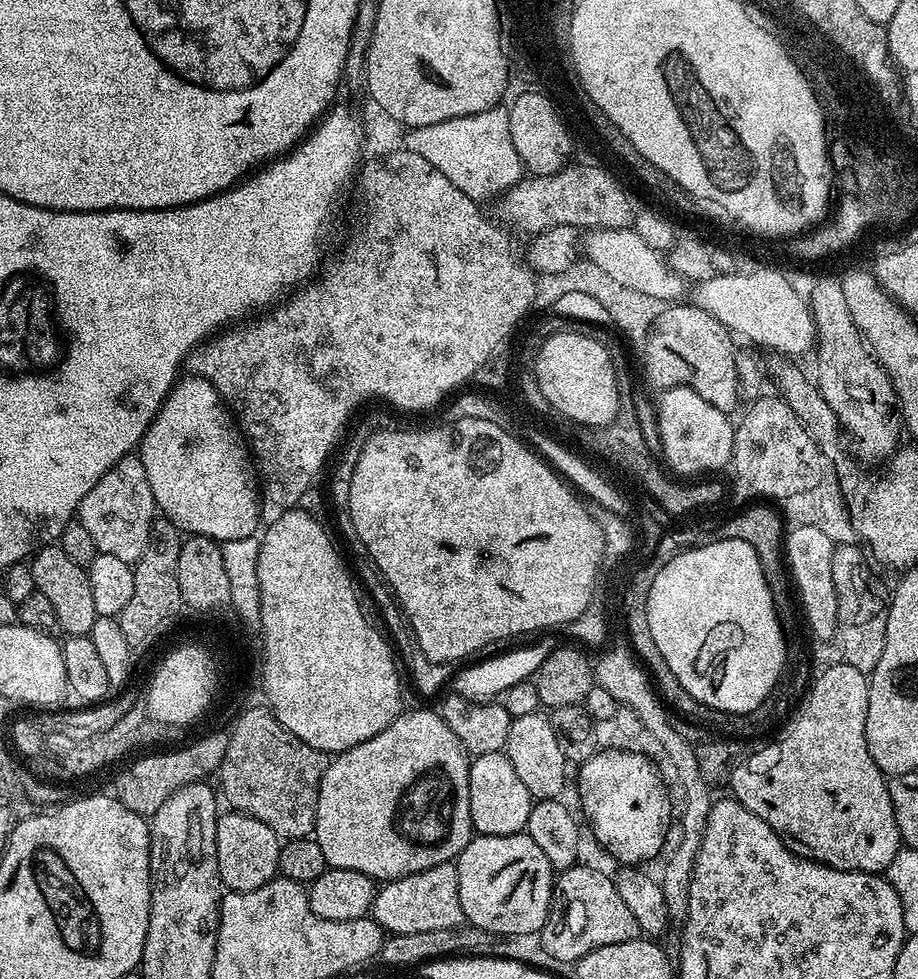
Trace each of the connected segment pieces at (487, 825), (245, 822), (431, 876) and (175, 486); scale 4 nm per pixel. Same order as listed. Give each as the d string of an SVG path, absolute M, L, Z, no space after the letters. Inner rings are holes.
M505 752L482 754L469 763L470 770L470 818L472 827L482 836L514 836L523 833L528 826L533 798L530 790L518 778L510 758Z
M228 810L216 821L216 865L225 889L230 892L249 892L266 886L277 879L280 871L281 837L276 835L266 822L245 816L244 813Z
M455 863L430 866L430 870L387 881L372 899L370 916L388 934L422 934L422 930L461 927L465 919L462 902L458 898L458 870Z
M188 374L185 380L184 377L177 379L176 383L172 385L170 394L162 402L154 422L150 422L146 434L140 439L138 455L142 466L146 466L146 482L152 480L152 487L156 491L156 496L159 497L158 506L163 519L175 524L181 533L188 536L205 536L211 540L223 542L232 539L246 539L256 532L254 530L260 524L260 496L262 500L262 488L258 483L258 472L254 467L254 460L250 455L249 445L237 425L235 416L232 415L228 405L224 403L223 398L218 394L218 390L209 380L203 380L195 374Z

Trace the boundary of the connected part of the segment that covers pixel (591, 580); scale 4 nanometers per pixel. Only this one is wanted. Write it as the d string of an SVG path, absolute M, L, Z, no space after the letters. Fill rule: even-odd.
M478 418L441 423L439 427L428 428L425 432L373 431L354 466L346 515L352 519L355 539L364 545L367 559L394 593L408 627L418 638L418 646L422 646L422 654L439 664L452 664L456 660L467 661L472 658L467 656L482 651L487 644L496 644L511 636L524 636L527 632L540 632L543 628L556 628L559 624L571 624L593 601L604 552L602 530L588 513L585 501L518 435Z

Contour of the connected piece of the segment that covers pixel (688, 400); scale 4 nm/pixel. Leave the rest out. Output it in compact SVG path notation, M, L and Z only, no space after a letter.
M678 386L677 388L666 388L659 393L658 403L656 404L657 426L660 431L658 443L663 452L663 459L667 466L683 469L684 472L716 472L719 468L729 467L732 464L732 447L736 430L729 413L718 410L718 406L710 406L702 394L698 394L692 388Z

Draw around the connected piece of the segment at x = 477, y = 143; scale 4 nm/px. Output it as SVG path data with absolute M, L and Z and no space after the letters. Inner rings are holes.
M499 111L479 112L473 116L455 116L449 120L434 122L434 126L429 128L413 128L407 135L407 151L422 154L422 158L426 158L426 162L430 162L434 170L442 170L442 174L446 174L446 178L450 178L450 182L454 182L458 190L462 190L474 201L485 202L484 200L490 199L491 196L503 196L509 188L514 187L512 180L521 173L522 167L518 163L516 152L513 151L513 143L508 139L508 117Z

